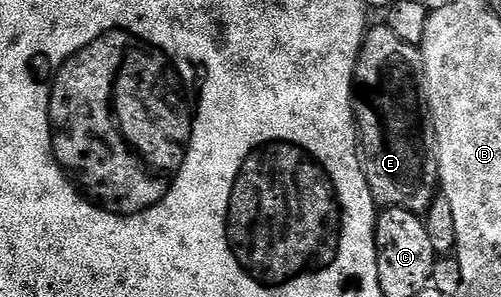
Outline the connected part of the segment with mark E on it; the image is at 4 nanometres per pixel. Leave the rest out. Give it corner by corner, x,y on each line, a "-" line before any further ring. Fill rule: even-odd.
388,25
368,28
365,44
361,46
361,53
357,56
357,70
355,72
355,118
357,121
357,134
359,136
359,154
365,168
365,180
373,194
374,203
382,208
398,207
424,213
429,210
434,199
439,194
439,180
437,177
437,139
431,134
430,124
427,122
427,100
423,94
423,76
421,73
421,52
416,46
403,37
399,37

